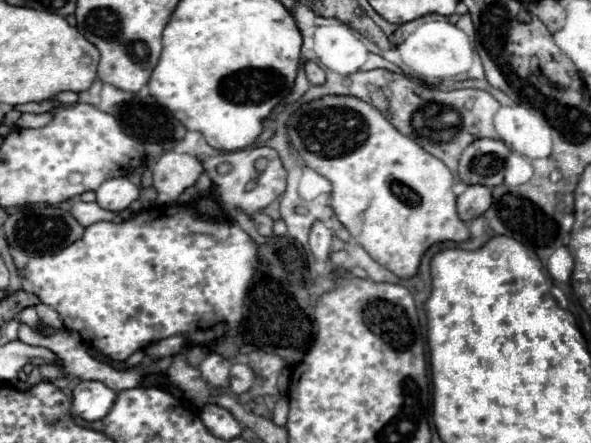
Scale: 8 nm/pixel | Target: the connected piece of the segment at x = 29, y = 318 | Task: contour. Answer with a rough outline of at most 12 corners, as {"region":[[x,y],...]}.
{"region":[[25,308],[19,314],[23,324],[37,330],[39,316],[35,308]]}

